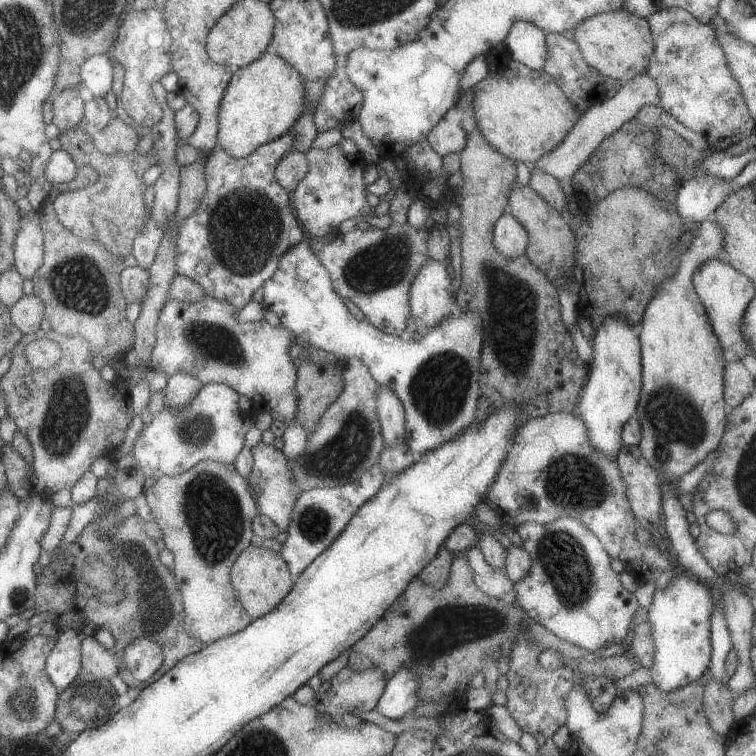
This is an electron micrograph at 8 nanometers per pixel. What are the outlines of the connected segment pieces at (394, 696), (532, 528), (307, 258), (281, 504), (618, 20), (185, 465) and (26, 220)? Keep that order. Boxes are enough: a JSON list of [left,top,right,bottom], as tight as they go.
[[373,666,419,720],[513,517,639,653],[260,237,483,460],[246,441,300,532],[573,10,653,83],[130,383,249,481],[12,211,44,279]]

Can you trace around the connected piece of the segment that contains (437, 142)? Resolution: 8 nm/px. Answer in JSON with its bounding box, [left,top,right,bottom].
[426,117,466,156]

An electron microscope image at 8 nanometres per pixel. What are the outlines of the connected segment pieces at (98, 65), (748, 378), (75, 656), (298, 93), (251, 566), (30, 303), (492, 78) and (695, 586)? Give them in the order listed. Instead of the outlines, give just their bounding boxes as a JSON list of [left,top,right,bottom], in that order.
[[80,54,113,97],[723,361,755,409],[44,628,84,691],[216,50,305,158],[230,542,293,621],[8,295,44,334],[471,62,579,166],[647,569,714,692]]

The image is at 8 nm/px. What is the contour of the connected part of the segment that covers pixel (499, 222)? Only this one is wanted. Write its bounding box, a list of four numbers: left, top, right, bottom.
[492,214,528,258]

